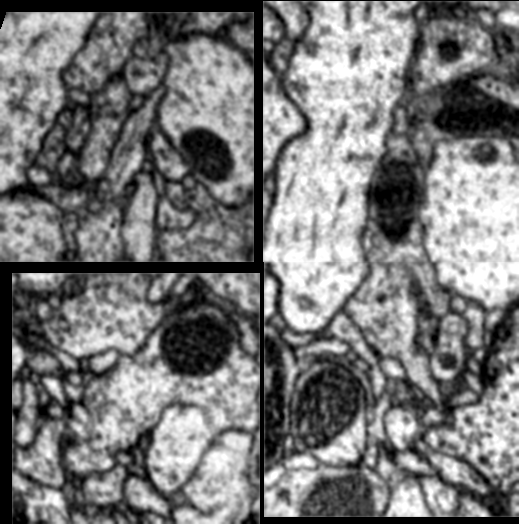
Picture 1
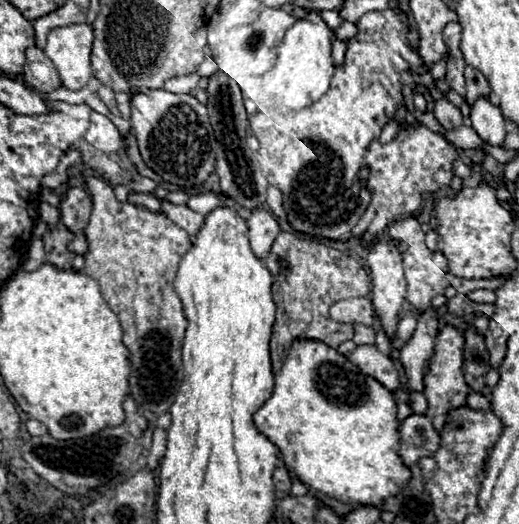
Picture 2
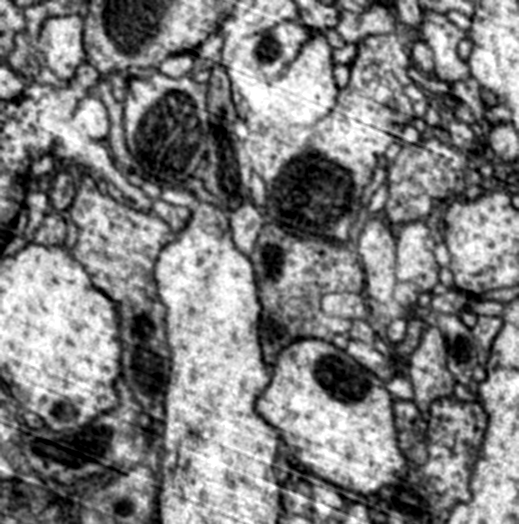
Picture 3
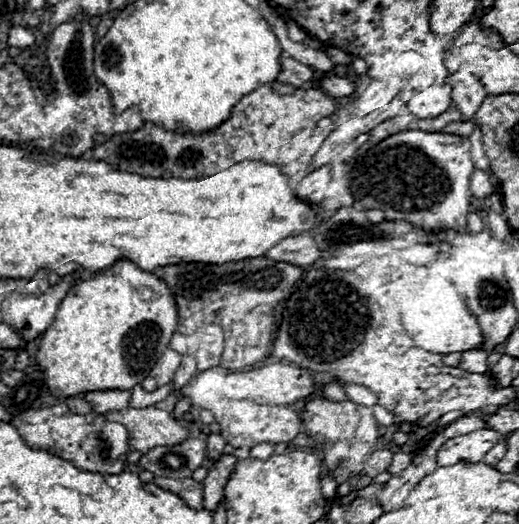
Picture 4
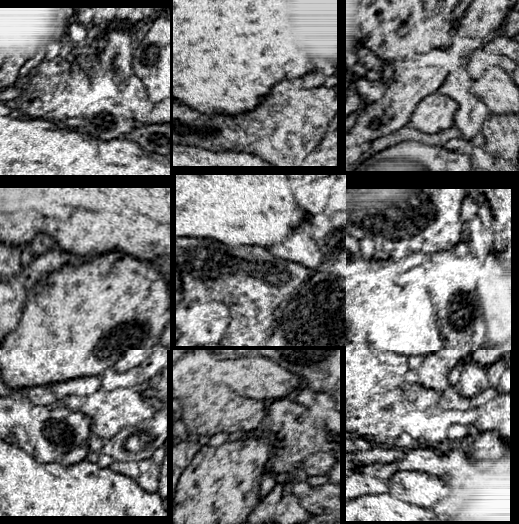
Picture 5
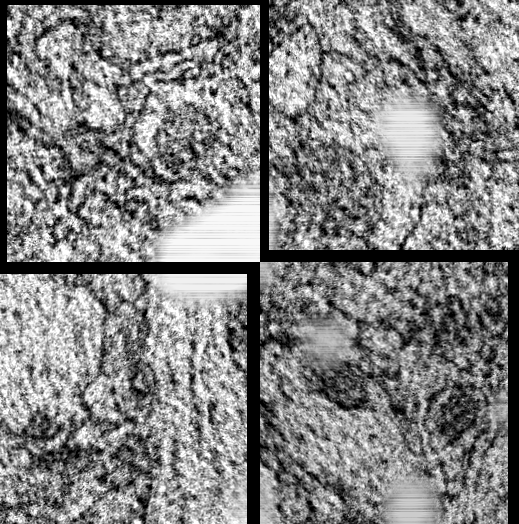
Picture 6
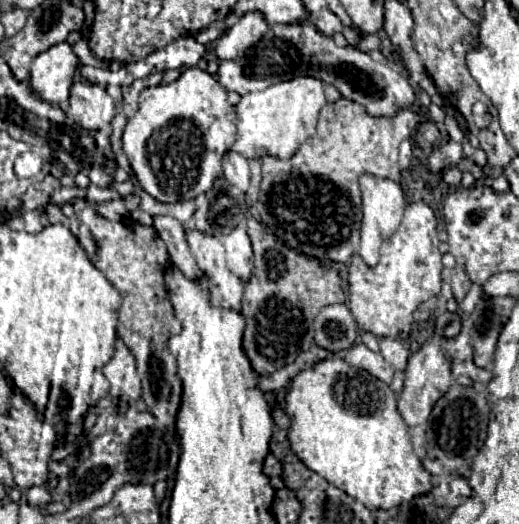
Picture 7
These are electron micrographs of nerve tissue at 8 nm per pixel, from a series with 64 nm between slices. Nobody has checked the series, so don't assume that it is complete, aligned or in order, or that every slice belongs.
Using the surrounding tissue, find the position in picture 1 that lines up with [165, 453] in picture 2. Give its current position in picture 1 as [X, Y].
[394, 105]

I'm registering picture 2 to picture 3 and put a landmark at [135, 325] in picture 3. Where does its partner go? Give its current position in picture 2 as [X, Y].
[150, 340]

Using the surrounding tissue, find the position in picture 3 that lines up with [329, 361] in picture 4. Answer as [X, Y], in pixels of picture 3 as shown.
[353, 193]

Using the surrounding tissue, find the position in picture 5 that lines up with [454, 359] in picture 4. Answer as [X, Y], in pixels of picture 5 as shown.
[419, 367]

